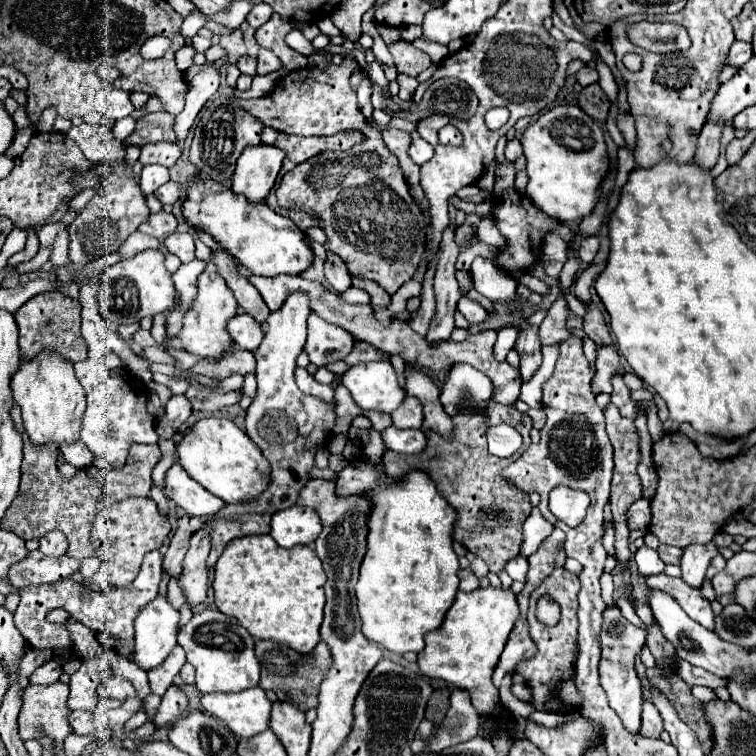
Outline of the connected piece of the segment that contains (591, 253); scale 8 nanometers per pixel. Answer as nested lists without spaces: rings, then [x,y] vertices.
[[[595,235],[585,237],[585,239],[581,241],[581,247],[579,247],[579,257],[581,257],[581,261],[591,263],[593,257],[597,255],[597,251],[599,251],[599,239],[597,239]]]

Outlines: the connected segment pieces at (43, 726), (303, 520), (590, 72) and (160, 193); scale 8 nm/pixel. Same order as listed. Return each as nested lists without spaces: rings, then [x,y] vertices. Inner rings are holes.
[[[61,681],[51,685],[29,685],[23,693],[23,707],[19,713],[19,735],[23,737],[23,741],[49,737],[53,743],[63,743],[65,737],[71,733],[69,725],[71,709],[67,707],[67,697],[69,697],[69,685]]]
[[[293,505],[273,515],[271,537],[285,549],[295,545],[309,545],[321,533],[319,517],[313,509]]]
[[[585,65],[583,69],[579,69],[579,71],[577,71],[577,81],[579,81],[579,85],[581,85],[581,87],[587,87],[587,85],[591,85],[591,83],[597,83],[597,81],[599,81],[599,73],[597,73],[597,69],[595,69],[595,67]]]
[[[169,181],[167,185],[161,185],[161,187],[155,191],[155,197],[157,197],[163,205],[167,205],[167,203],[173,205],[173,203],[181,197],[181,187],[179,187],[177,183]]]

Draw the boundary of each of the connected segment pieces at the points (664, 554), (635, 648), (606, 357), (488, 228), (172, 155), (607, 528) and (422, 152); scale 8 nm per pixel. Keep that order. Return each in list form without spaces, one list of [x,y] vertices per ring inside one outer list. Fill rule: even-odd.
[[[659,545],[657,551],[659,551],[661,559],[663,559],[667,565],[681,565],[681,555],[683,555],[681,549],[671,547],[671,545]]]
[[[611,605],[603,611],[603,623],[599,633],[601,643],[601,661],[599,661],[599,679],[601,687],[607,693],[611,709],[621,717],[623,725],[631,733],[639,733],[641,725],[641,705],[643,705],[643,687],[641,679],[635,671],[635,655],[645,647],[647,643],[647,631],[631,625],[619,611],[617,605]]]
[[[613,345],[597,347],[597,375],[593,379],[593,393],[611,393],[613,391],[613,377],[623,373],[621,357]]]
[[[481,219],[479,229],[477,229],[477,237],[479,237],[479,241],[489,243],[489,245],[497,247],[499,251],[507,245],[507,239],[499,233],[499,229],[497,229],[497,225],[495,225],[493,219]]]
[[[153,143],[153,145],[143,145],[141,147],[141,165],[163,165],[163,167],[173,167],[175,161],[181,157],[181,149],[177,143]]]
[[[603,521],[603,547],[609,557],[615,559],[615,529],[613,521]]]
[[[413,133],[411,137],[411,145],[409,145],[409,157],[413,159],[413,163],[417,165],[423,165],[427,163],[431,157],[433,157],[433,145],[429,145],[427,141],[423,141],[419,135]]]

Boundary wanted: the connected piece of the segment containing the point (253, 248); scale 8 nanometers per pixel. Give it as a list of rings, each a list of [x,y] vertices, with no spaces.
[[[193,177],[187,185],[187,197],[181,211],[191,227],[209,233],[229,255],[237,259],[237,263],[245,265],[255,275],[299,275],[313,261],[307,237],[291,219],[277,215],[265,203],[247,201],[243,195],[237,195],[231,187],[225,187],[215,179]]]

